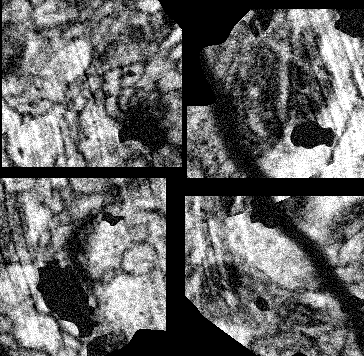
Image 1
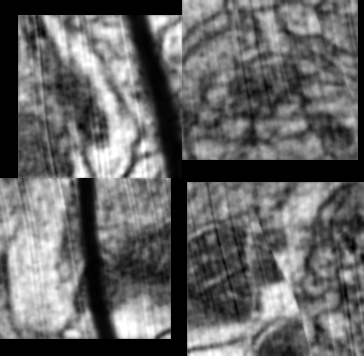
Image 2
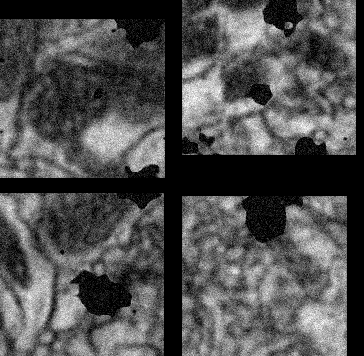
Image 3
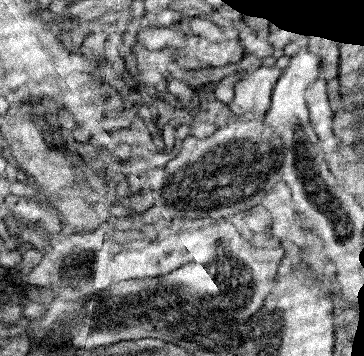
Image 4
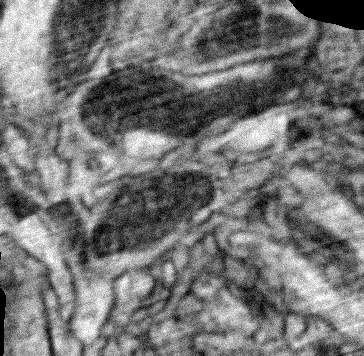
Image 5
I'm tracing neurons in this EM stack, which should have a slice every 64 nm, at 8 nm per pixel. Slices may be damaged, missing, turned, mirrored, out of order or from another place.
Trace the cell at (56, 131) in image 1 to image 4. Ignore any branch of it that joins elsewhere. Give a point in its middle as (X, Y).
(158, 255)

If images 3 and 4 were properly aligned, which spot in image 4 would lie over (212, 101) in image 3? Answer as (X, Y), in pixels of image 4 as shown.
(109, 253)

